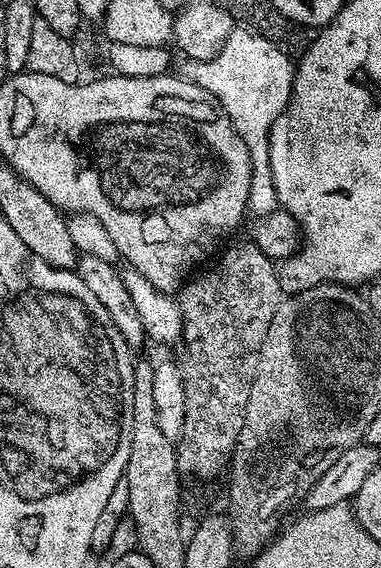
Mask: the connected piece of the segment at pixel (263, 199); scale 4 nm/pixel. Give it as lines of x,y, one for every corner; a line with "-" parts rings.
235,29
217,57
209,61
191,61
186,65
185,78
191,83
201,85
201,89
205,89
219,101
233,129
241,133
241,141
245,141
249,149
253,192
248,210
257,217
274,213
278,208
278,199
273,185
272,166
269,165
269,137
275,119
289,102
292,60
275,44
265,41
265,37
246,29

